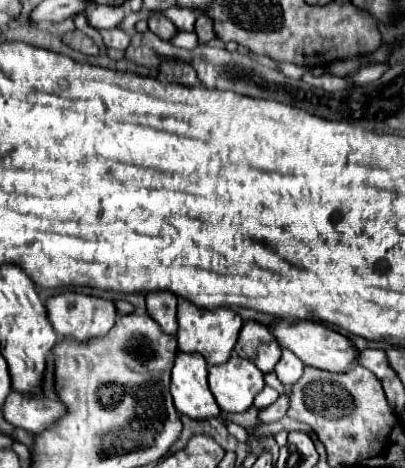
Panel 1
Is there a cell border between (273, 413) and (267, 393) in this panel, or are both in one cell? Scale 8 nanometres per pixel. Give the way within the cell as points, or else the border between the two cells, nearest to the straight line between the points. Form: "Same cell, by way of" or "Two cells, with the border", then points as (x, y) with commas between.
Two cells, with the border (257, 411), (263, 410), (264, 408), (267, 408), (268, 406), (274, 404), (274, 402), (276, 402), (276, 400), (279, 398), (279, 394)

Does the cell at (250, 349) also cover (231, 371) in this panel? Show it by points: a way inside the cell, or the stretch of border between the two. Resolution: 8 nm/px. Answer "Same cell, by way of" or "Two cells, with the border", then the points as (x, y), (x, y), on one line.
Two cells, with the border (234, 352), (237, 353), (237, 355), (240, 358), (245, 358), (246, 360), (253, 362), (265, 375)

